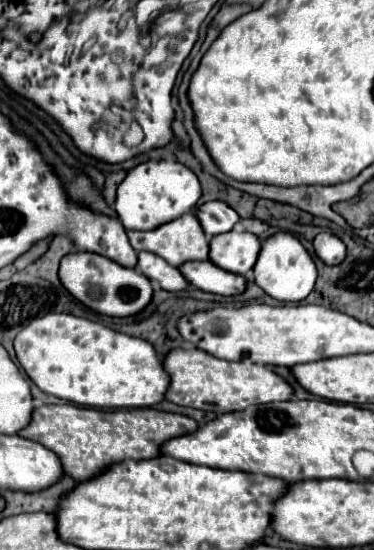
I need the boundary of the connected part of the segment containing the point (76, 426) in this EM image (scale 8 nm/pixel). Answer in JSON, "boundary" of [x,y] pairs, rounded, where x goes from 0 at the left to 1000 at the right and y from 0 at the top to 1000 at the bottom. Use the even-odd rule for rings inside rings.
{"boundary":[[[190,733],[115,736],[88,744],[83,769],[45,791],[99,802],[158,827],[168,860],[201,875],[227,875],[307,838],[329,835],[409,835],[425,827],[430,805],[447,798],[516,787],[527,769],[495,755],[441,751],[420,744],[307,744],[270,747],[243,740],[206,740]]]}

